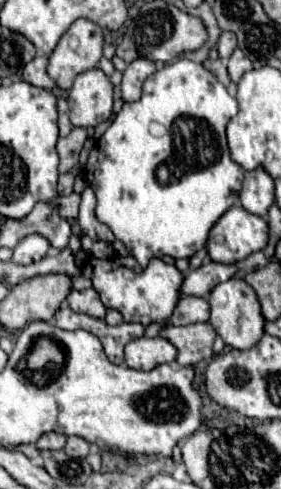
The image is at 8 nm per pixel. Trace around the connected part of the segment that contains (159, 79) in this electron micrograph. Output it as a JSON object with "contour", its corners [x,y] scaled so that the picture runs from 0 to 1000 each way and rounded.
{"contour":[[[637,119],[509,168],[502,204],[438,213],[402,254],[345,290],[338,335],[310,356],[317,380],[345,401],[338,438],[509,548],[530,528],[680,528],[730,503],[772,446],[851,409],[865,344],[815,323],[801,286],[801,258],[829,229],[843,233],[843,204],[808,192],[801,176],[715,131]]]}

